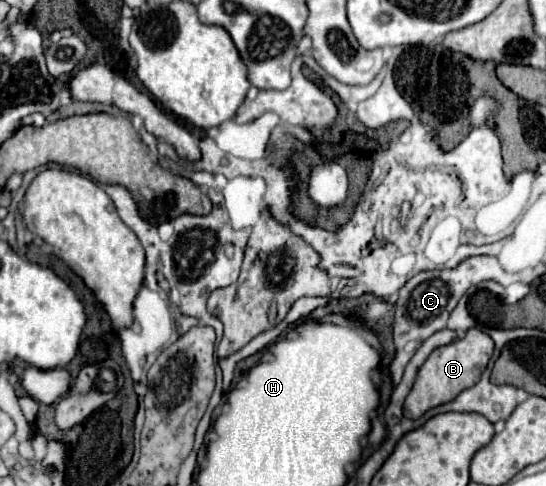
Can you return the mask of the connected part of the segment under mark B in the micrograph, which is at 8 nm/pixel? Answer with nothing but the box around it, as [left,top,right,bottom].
[403,328,495,418]

